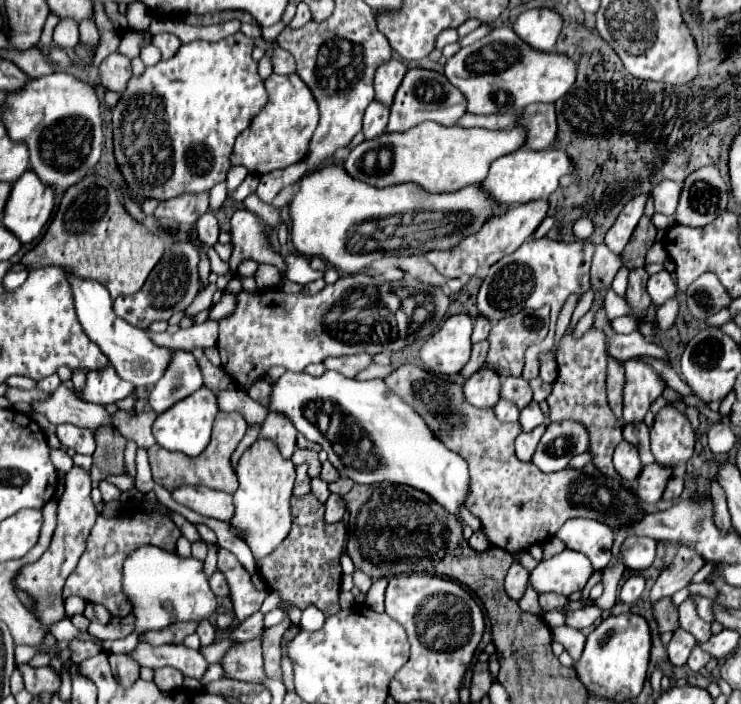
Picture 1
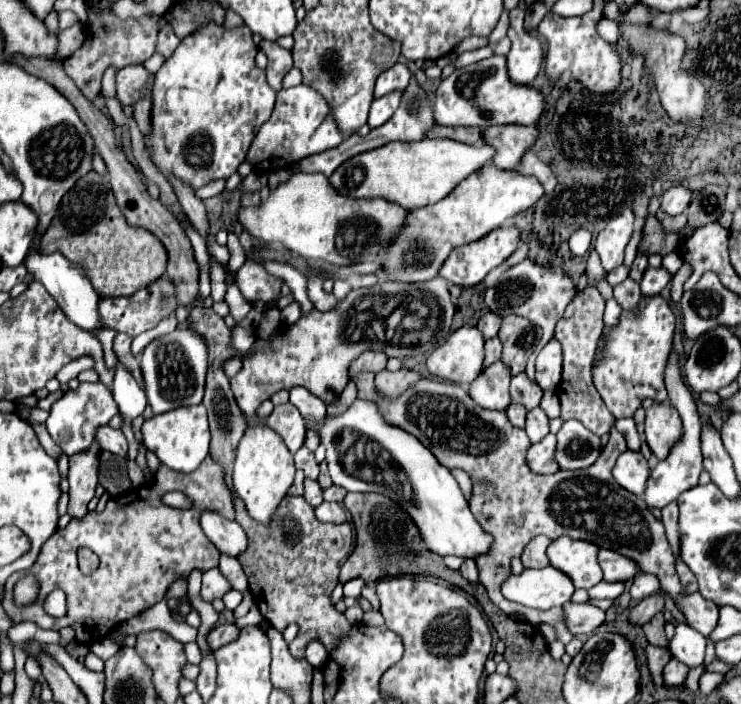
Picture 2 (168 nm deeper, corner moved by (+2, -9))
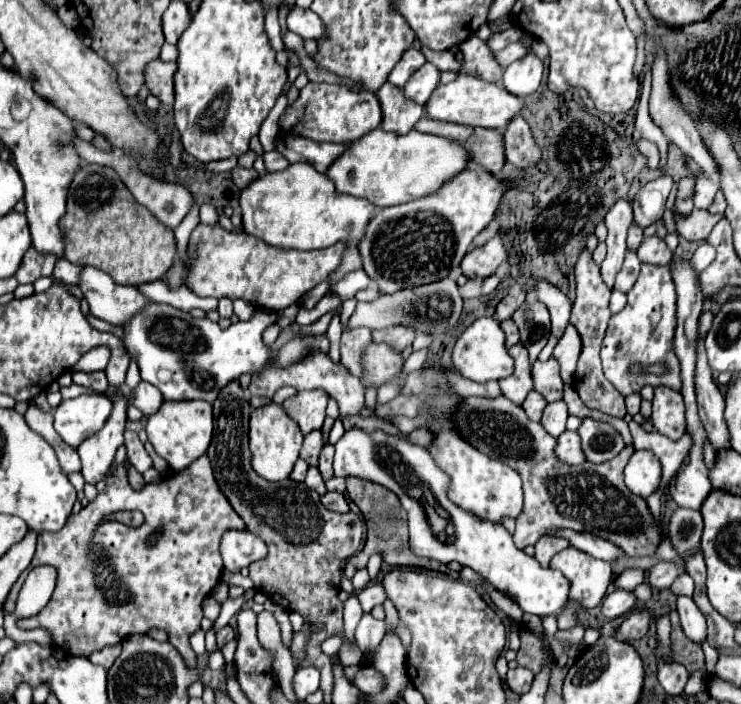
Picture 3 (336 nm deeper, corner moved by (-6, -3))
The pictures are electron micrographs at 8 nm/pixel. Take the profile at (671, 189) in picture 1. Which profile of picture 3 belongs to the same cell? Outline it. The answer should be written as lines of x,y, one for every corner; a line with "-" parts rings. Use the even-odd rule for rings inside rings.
698,177
696,185
694,185
694,207
696,209
706,209
714,201
714,195
716,195
718,189
720,189
720,185
714,183
712,179

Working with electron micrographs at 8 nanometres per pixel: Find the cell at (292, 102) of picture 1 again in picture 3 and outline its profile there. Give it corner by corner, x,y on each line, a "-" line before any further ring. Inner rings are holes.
308,83
298,95
298,103
292,103
288,107
288,111
280,117
278,125
284,135
308,137
308,139
326,141
326,143
350,143
374,131
380,125
380,119
382,119
382,113
380,113
380,103
376,95
366,91
352,93
348,87
342,87
342,85

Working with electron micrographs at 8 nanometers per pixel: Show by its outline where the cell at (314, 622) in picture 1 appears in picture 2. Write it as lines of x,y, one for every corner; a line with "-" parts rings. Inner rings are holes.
310,643
310,647
306,647
306,661
314,667
324,667
322,663
326,663
328,659
328,651
322,647
322,643

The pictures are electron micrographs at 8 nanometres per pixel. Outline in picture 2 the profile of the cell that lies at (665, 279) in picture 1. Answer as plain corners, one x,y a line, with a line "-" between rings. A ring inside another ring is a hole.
646,267
642,281
640,281
640,289
644,295
658,295
668,285
670,279
672,279
672,275
664,267
656,267
656,269

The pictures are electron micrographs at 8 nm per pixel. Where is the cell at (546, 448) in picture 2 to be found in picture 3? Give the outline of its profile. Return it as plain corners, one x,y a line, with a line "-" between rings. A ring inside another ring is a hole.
564,431
560,437
558,437
558,443
554,447
554,453
556,457
562,461
562,463
568,463
568,465
578,465
584,461
584,455
582,455
582,449
580,449
580,439
578,439
578,433
576,431

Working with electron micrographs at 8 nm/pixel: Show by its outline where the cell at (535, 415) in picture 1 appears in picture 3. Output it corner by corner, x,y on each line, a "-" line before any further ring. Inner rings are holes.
556,401
546,405
546,413
542,413
542,427
552,435
558,437
566,429
566,419
568,419
568,409
564,401

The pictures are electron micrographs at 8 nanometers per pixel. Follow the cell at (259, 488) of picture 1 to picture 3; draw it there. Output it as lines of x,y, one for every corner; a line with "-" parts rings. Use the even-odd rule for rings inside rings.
266,405
260,409
252,411
250,417
250,453
252,453
252,469
260,475
266,477
266,481
282,481
288,479
294,463
300,457
300,447
302,447
302,433
300,427
286,415
286,411
280,405

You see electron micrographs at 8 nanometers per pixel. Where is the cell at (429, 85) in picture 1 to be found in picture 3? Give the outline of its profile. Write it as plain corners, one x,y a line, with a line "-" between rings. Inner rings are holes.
280,137
276,149
290,161
290,163
310,163
316,171
326,173
330,165
350,147
350,143
334,145
334,143
318,143
306,137

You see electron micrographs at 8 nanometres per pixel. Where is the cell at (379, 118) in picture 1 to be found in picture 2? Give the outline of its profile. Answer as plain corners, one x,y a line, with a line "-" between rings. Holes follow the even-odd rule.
394,89
388,95
374,99
374,103
370,107
370,115
368,115
368,123
370,123
372,129
378,127
378,125
384,125
394,115
398,105
402,103
404,93
406,93
406,89

